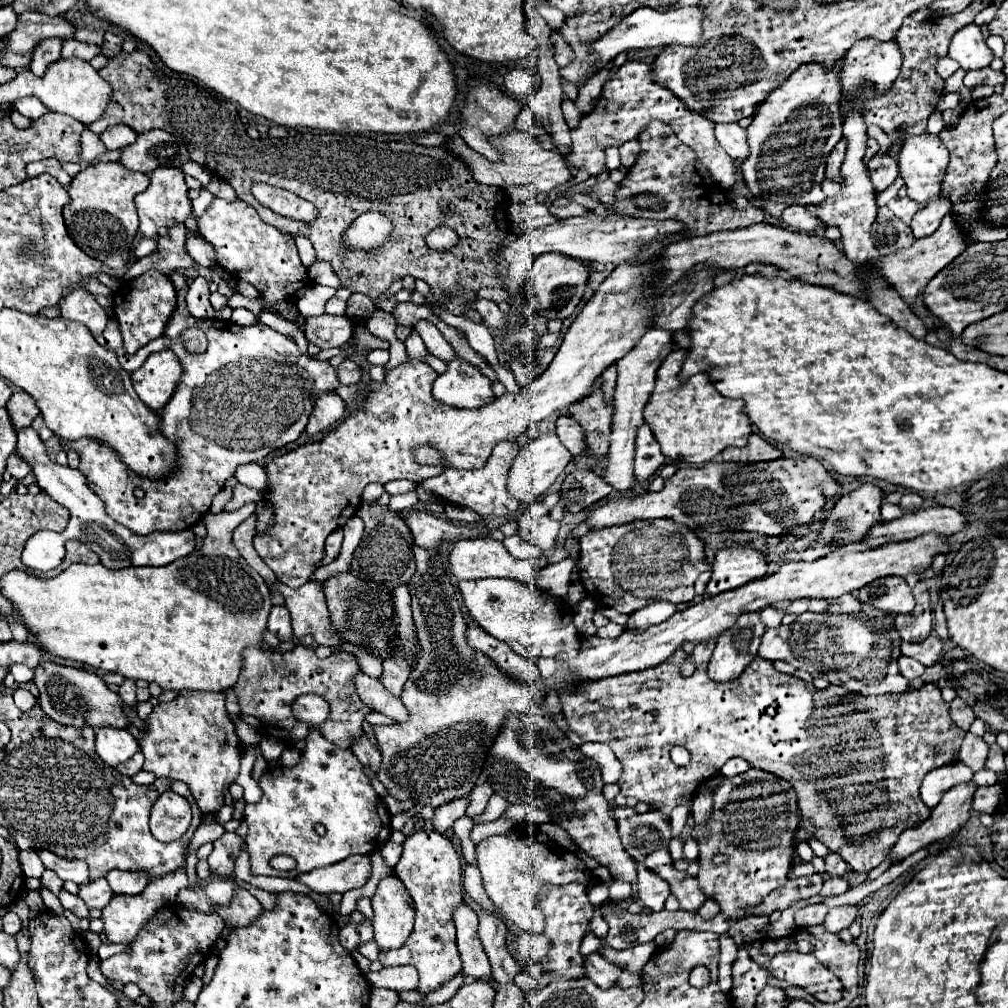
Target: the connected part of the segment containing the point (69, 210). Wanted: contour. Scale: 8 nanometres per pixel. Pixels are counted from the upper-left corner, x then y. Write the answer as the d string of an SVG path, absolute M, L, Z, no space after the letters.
M98 163L98 165L90 165L84 171L80 171L72 183L68 185L68 193L70 193L70 203L64 207L64 221L66 221L66 229L68 235L72 237L72 241L90 257L100 259L104 265L112 267L112 269L120 269L126 265L128 261L128 253L130 253L130 245L132 239L136 237L136 229L138 229L138 215L136 215L136 207L134 207L134 197L138 193L142 193L148 187L148 175L146 173L136 173L126 169L122 163Z

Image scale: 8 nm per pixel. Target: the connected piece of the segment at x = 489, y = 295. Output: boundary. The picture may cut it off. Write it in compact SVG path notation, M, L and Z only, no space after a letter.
M496 287L496 289L484 289L484 291L478 291L478 297L484 297L484 299L490 299L494 303L508 303L510 301L510 295L508 291L504 291L502 287Z

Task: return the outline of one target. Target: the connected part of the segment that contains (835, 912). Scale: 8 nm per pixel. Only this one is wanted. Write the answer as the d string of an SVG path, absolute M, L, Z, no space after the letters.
M844 905L844 907L834 907L828 911L826 915L826 921L822 923L826 931L832 931L832 933L840 933L842 929L850 927L850 923L856 919L856 907L854 905Z

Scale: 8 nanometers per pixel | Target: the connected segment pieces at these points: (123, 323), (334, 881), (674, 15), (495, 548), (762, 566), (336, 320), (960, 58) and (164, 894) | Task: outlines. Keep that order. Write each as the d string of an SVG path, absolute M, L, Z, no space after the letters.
M152 269L140 277L122 281L122 285L114 293L114 315L122 331L126 353L136 353L152 339L162 337L174 311L176 311L176 287L172 285L168 275Z
M350 855L344 861L332 863L330 867L314 869L296 877L296 881L310 887L314 893L346 893L350 889L362 887L370 877L370 857Z
M700 5L694 7L680 7L670 11L650 11L650 7L638 7L630 15L626 15L618 25L614 25L606 35L602 35L596 43L592 43L590 51L598 53L598 65L596 71L602 69L610 59L614 59L618 53L628 49L644 49L644 47L664 47L664 45L684 45L690 47L700 41L704 33L704 21L706 13Z
M468 539L468 541L458 541L450 555L448 555L448 567L450 573L458 579L458 581L466 581L466 579L482 579L482 577L508 577L508 579L518 579L522 583L530 583L532 587L538 585L538 571L548 565L546 557L540 559L514 559L500 541L494 539Z
M728 547L714 555L712 577L706 585L706 595L718 595L736 589L750 579L760 579L768 573L766 557L752 547Z
M318 315L306 317L306 337L318 347L344 347L354 335L354 323L346 315Z
M968 23L950 41L948 57L956 59L964 71L988 67L994 59L994 53L986 45L982 29L976 23Z
M176 871L174 875L164 875L158 879L152 879L148 887L140 895L114 895L110 903L102 909L102 921L104 921L104 933L108 941L112 943L132 943L140 929L148 925L148 921L166 905L174 903L174 895L180 891L180 887L188 885L186 871Z

